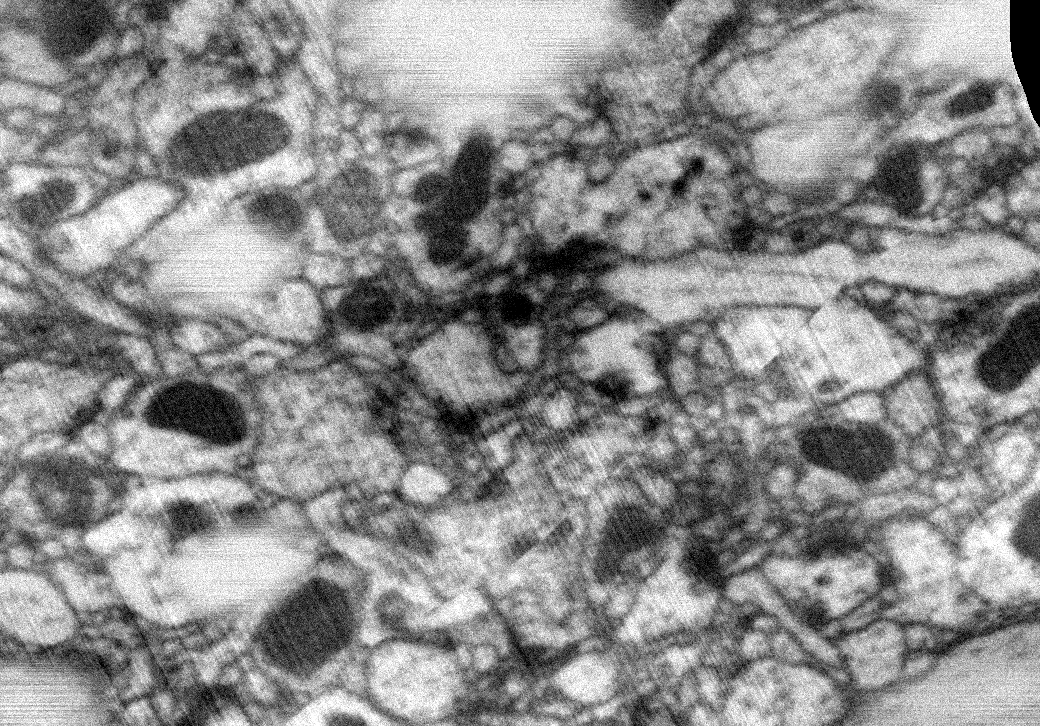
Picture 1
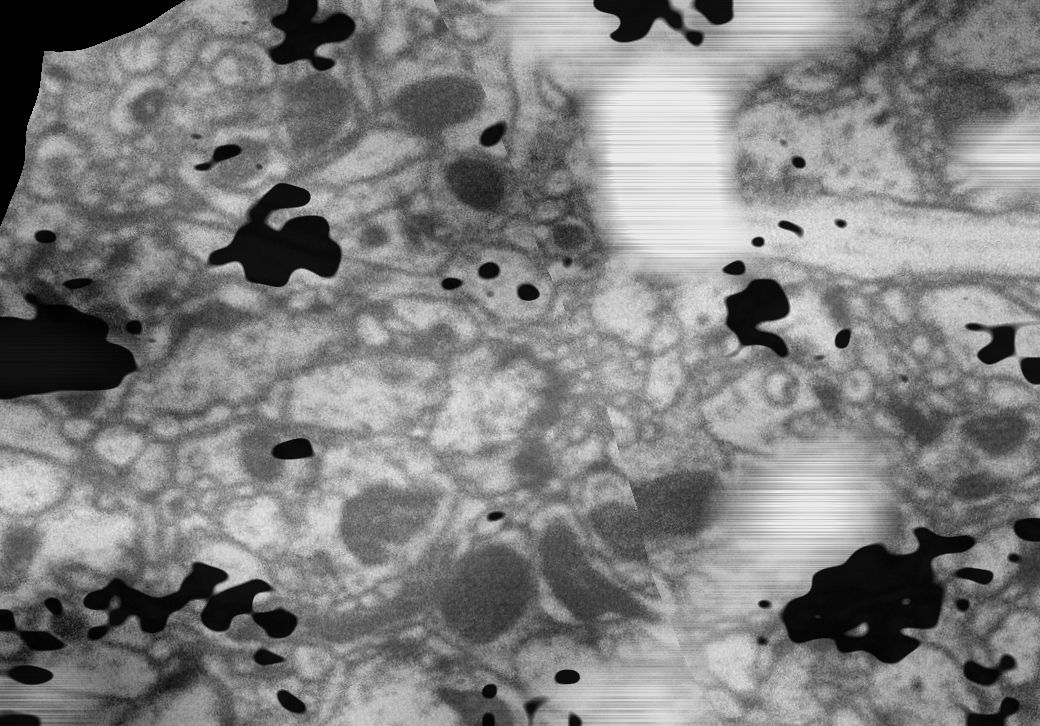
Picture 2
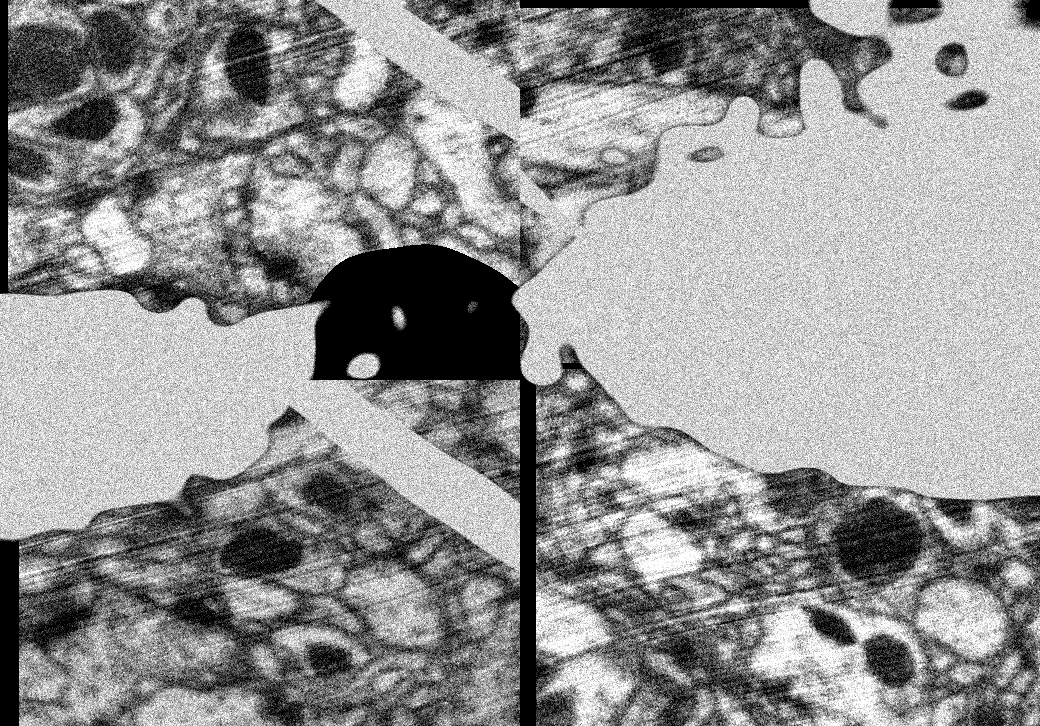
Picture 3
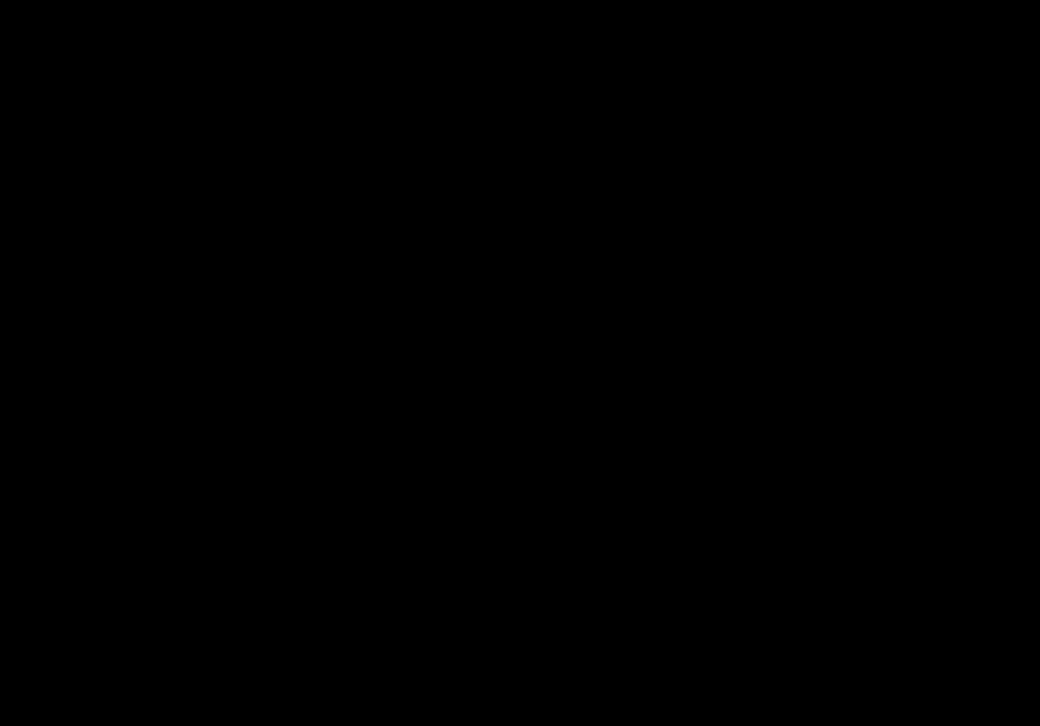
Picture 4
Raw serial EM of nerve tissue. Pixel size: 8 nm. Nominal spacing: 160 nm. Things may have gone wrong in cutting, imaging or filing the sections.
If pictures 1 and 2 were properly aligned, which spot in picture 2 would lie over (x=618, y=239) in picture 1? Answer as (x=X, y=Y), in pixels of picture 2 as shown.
(x=810, y=194)

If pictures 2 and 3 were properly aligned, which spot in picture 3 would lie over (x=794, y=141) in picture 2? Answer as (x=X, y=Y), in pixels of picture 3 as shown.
(x=662, y=37)

